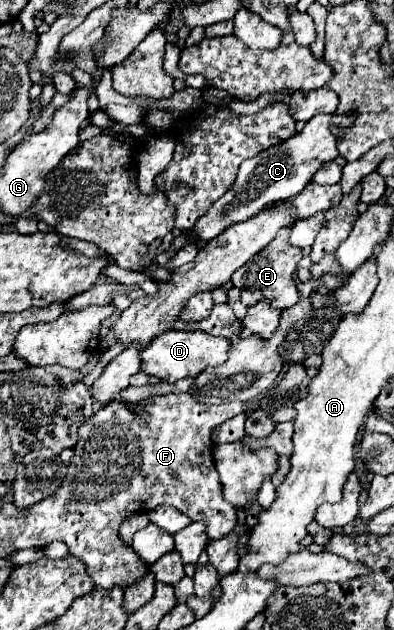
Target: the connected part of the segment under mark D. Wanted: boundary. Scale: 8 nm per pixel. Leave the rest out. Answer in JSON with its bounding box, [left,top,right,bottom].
[141,331,231,383]

